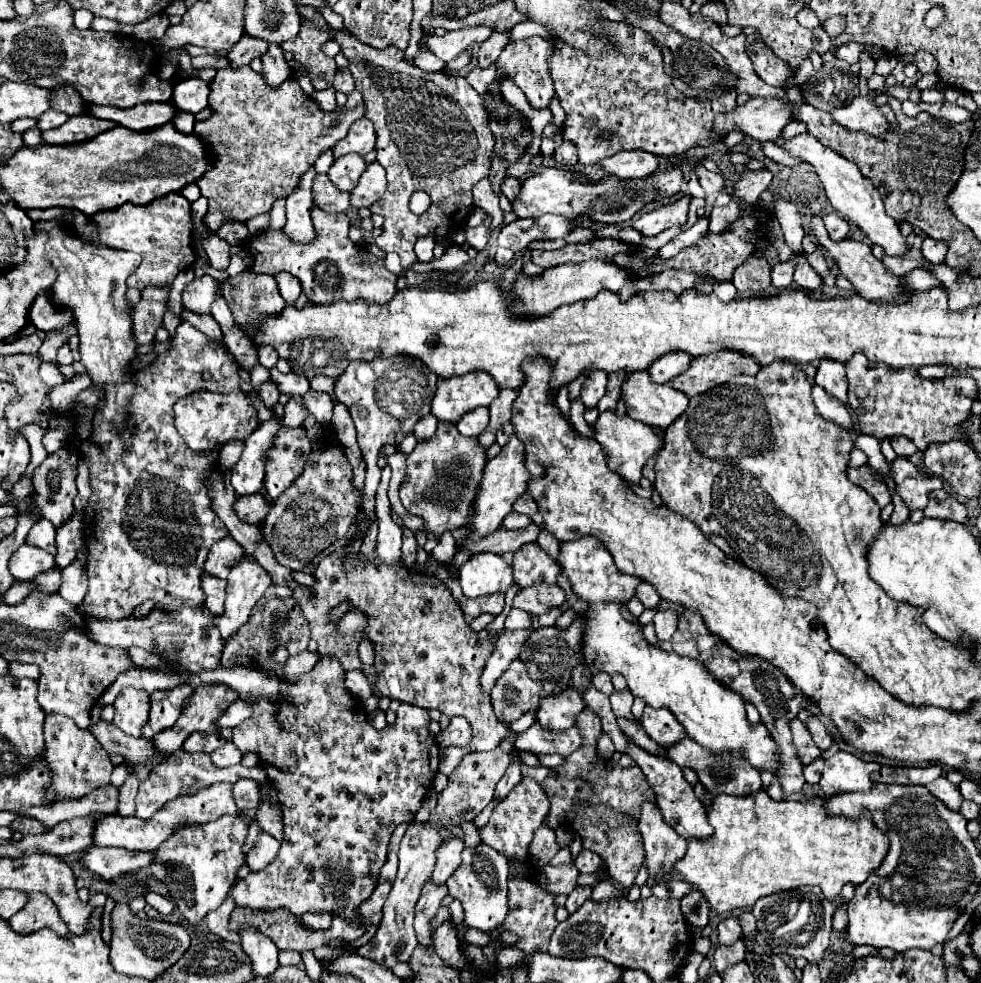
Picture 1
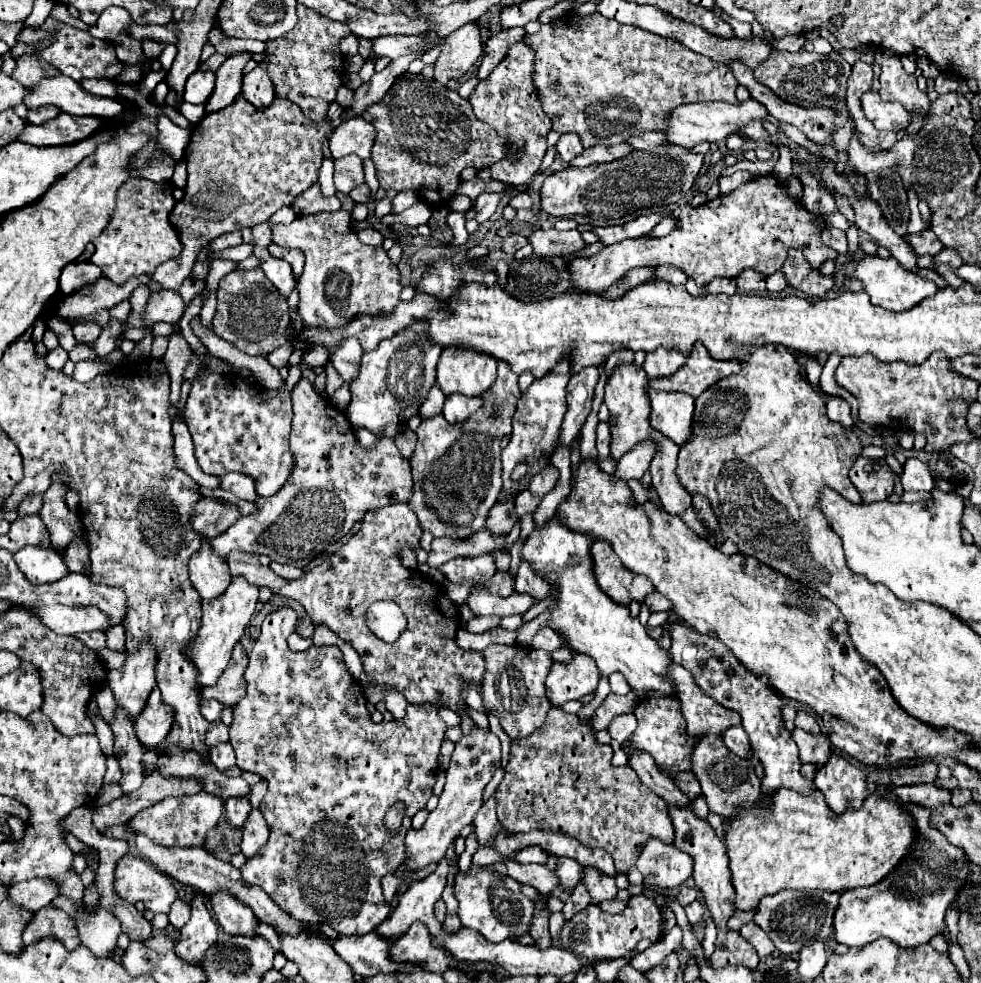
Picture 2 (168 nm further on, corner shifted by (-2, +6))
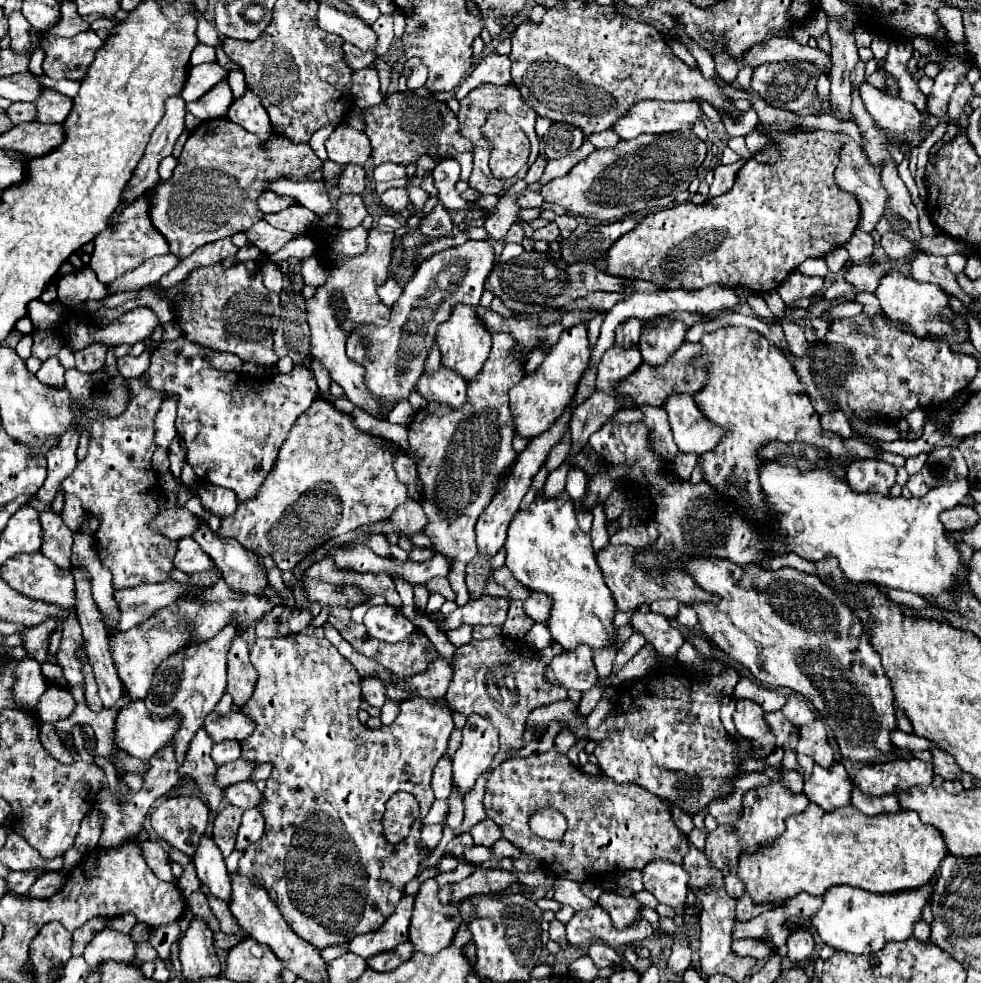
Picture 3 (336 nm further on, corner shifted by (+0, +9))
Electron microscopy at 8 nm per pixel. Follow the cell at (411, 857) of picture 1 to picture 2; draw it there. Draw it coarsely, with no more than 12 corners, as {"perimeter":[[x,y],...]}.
{"perimeter":[[495,733],[455,745],[439,805],[409,829],[395,875],[445,857],[499,769]]}

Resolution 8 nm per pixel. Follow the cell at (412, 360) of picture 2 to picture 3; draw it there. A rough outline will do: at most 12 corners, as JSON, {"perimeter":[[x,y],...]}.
{"perimeter":[[467,240],[415,268],[385,328],[347,354],[389,412],[417,390],[437,328],[479,308],[491,244]]}

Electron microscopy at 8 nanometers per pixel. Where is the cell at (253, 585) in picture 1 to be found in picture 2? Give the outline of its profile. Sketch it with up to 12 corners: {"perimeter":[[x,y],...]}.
{"perimeter":[[233,577],[203,601],[197,637],[183,655],[197,687],[215,685],[255,609],[255,585]]}

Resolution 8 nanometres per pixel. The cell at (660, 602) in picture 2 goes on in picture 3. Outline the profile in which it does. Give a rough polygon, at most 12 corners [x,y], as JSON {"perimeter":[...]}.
{"perimeter":[[659,600],[651,604],[651,612],[675,618],[679,602]]}

